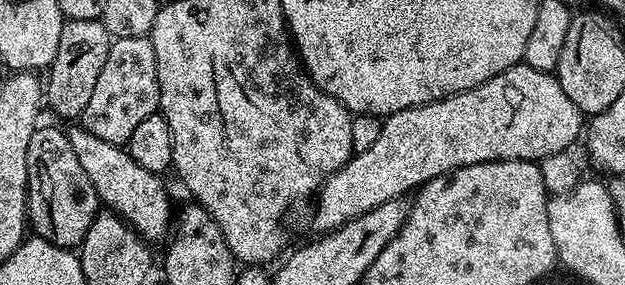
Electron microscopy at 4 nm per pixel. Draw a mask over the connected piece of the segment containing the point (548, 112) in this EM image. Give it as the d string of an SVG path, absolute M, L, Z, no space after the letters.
M522 62L466 92L457 92L430 104L420 104L417 108L408 108L384 117L378 140L368 150L350 156L347 163L338 172L328 176L321 185L316 197L317 205L313 208L313 224L318 228L318 233L333 232L367 210L375 210L375 206L383 206L383 202L404 197L431 178L439 178L456 168L496 160L540 162L548 156L568 153L569 147L580 136L582 139L583 113L579 106L575 106L575 102L571 102L571 98L567 98L556 75L535 70L530 64Z

